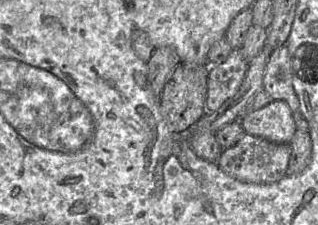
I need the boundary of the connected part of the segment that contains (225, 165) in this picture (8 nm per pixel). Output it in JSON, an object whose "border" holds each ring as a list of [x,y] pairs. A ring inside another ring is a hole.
{"border":[[[245,133],[235,145],[222,150],[217,165],[221,171],[236,180],[246,183],[272,184],[287,175],[290,155],[289,144],[274,143]]]}

